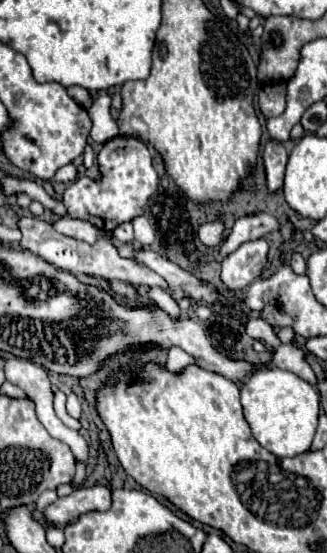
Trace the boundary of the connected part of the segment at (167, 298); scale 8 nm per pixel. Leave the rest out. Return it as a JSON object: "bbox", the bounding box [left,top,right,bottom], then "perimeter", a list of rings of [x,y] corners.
{"bbox":[148,288,182,318],"perimeter":[[[150,288],[148,296],[150,296],[160,308],[164,308],[170,316],[176,316],[176,318],[182,316],[182,308],[178,306],[178,302],[174,302],[174,298],[172,298],[166,290],[162,290],[162,288]]]}

